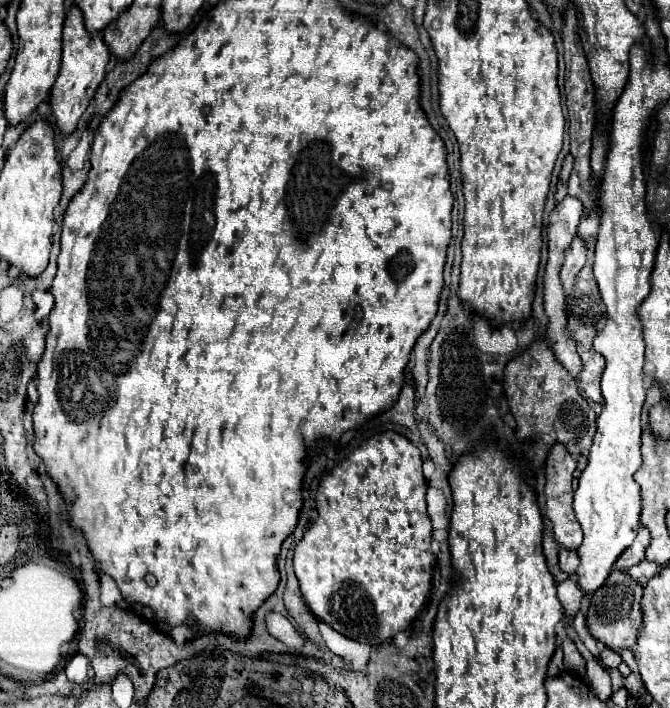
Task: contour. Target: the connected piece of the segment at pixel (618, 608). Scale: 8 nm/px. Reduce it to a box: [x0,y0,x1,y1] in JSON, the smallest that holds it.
[588,568,642,650]

